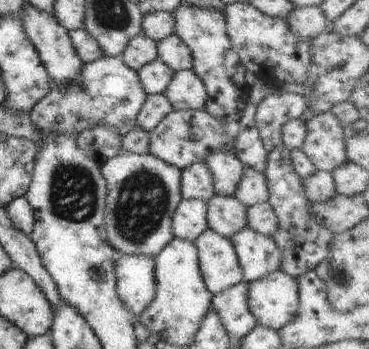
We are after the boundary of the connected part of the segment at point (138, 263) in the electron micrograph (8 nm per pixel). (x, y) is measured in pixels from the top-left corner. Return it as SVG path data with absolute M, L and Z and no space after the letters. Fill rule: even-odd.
M135 254L119 256L115 277L119 299L134 316L141 315L155 295L154 258Z

